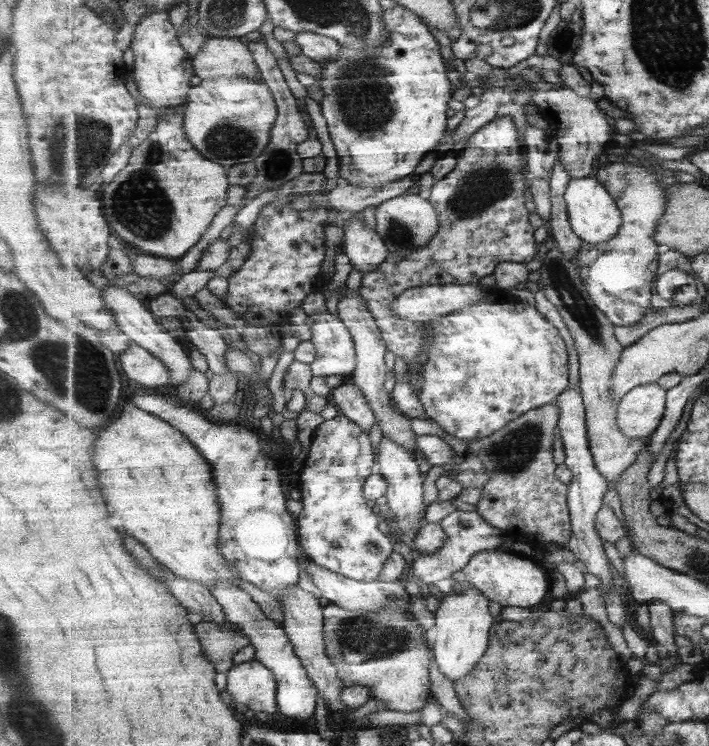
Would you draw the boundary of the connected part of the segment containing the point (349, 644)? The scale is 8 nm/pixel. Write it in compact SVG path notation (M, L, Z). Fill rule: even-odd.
M335 603L324 607L324 633L326 653L334 660L338 675L344 680L346 691L350 686L362 684L372 690L372 697L381 700L389 710L415 712L427 705L431 694L429 664L434 660L435 652L427 646L431 632L423 630L413 615L402 608L386 608L377 612L350 611Z

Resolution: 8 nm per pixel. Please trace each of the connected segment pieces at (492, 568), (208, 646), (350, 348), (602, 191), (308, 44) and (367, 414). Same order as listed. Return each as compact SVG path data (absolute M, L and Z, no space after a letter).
M499 548L479 552L461 570L455 572L453 578L457 581L466 580L474 584L481 593L489 596L490 600L506 606L519 606L529 608L541 602L545 594L550 593L550 570L543 568L539 562L532 558L514 554L512 551L503 551Z
M197 619L196 633L218 672L228 673L234 667L233 655L250 644L248 636L231 622L220 624L212 620Z
M325 306L312 313L311 317L315 321L312 325L313 338L311 342L317 349L317 358L311 364L314 376L352 375L358 365L358 356L356 342L347 325L341 320L339 315L330 314Z
M597 177L572 180L566 188L565 196L568 204L568 215L573 231L584 242L601 244L611 240L623 225L622 212L616 198L599 182Z
M297 32L296 44L301 48L302 54L320 63L336 60L343 52L340 42L315 32Z
M353 379L345 381L329 394L330 402L337 405L339 413L345 415L359 425L365 433L371 432L377 416L371 410L363 391Z

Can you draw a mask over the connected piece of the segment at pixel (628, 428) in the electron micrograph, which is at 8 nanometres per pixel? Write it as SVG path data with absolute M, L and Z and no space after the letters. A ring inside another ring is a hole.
M651 383L635 387L619 402L618 424L619 428L633 439L645 439L647 443L652 435L658 431L666 416L668 390L659 383Z

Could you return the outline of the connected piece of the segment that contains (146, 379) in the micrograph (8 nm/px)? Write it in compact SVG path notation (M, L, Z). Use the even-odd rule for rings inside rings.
M132 342L123 352L119 352L119 358L127 378L146 388L170 388L170 369L150 350Z

